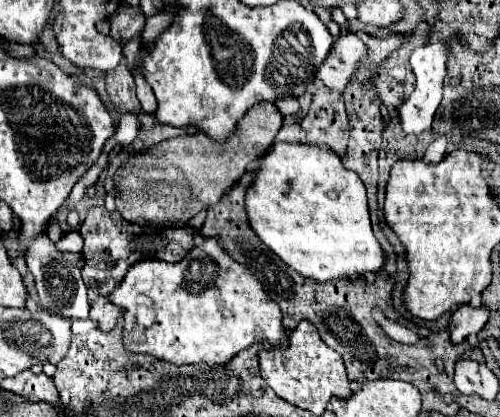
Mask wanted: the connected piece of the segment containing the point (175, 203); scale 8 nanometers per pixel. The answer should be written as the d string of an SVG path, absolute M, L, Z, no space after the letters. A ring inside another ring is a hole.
M261 102L261 104L255 104L245 114L245 118L239 122L235 134L221 146L205 134L179 136L179 138L171 138L167 142L153 146L149 152L155 154L155 158L143 158L145 164L123 164L115 172L115 204L117 204L117 210L121 212L121 216L125 220L139 222L145 226L185 226L185 224L189 224L189 220L195 214L199 214L201 208L209 208L215 202L219 202L219 198L231 186L235 186L235 182L253 164L257 164L259 158L263 158L267 154L267 150L271 148L281 124L283 124L283 116L277 110L277 106L269 104L269 102Z

